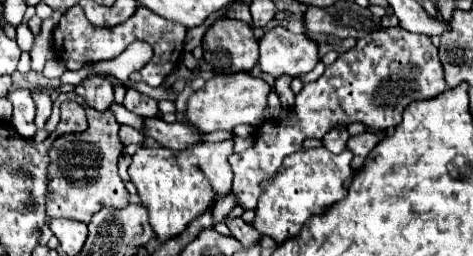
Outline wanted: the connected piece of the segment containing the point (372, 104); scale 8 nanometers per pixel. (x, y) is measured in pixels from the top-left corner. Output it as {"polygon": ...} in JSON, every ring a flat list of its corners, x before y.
{"polygon":[[390,27,358,39,350,51,342,53,336,63,326,67,318,81,304,85,296,95,290,117,282,121,264,121,256,133,254,145,228,157,234,171,232,193,236,195,236,205,242,209,254,209,260,181,274,177,284,157,302,149,304,139,322,139,330,129,348,127,356,121,364,123,368,129,386,131,402,121,402,113,412,101,434,99,442,91,446,91,444,71,438,59,438,49,432,45,430,37,410,33,402,27]]}

